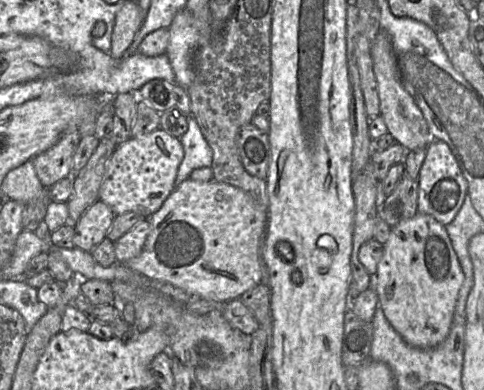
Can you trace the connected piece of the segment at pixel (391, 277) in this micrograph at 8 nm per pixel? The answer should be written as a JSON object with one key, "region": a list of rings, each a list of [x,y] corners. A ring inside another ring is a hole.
{"region":[[[417,213],[391,227],[388,240],[383,245],[383,256],[376,272],[375,292],[385,317],[403,340],[417,348],[432,348],[448,336],[459,290],[464,274],[447,234],[446,227],[434,217]]]}

